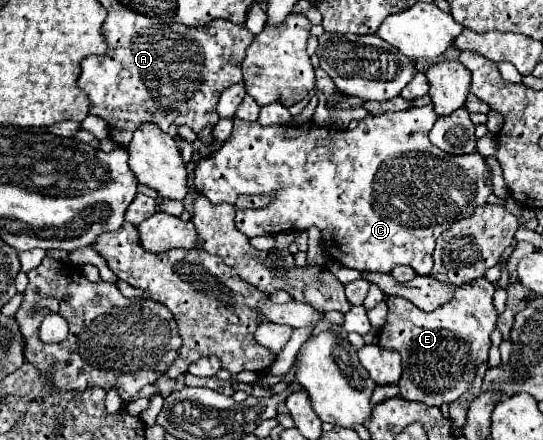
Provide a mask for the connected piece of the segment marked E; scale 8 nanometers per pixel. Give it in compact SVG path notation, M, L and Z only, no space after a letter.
M485 277L463 285L455 291L453 301L435 311L421 311L411 301L401 297L387 297L387 323L379 331L379 345L397 349L403 361L403 375L399 379L401 397L441 407L459 399L473 383L475 371L487 361L491 347L489 335L495 331L497 311L493 309L495 287Z

